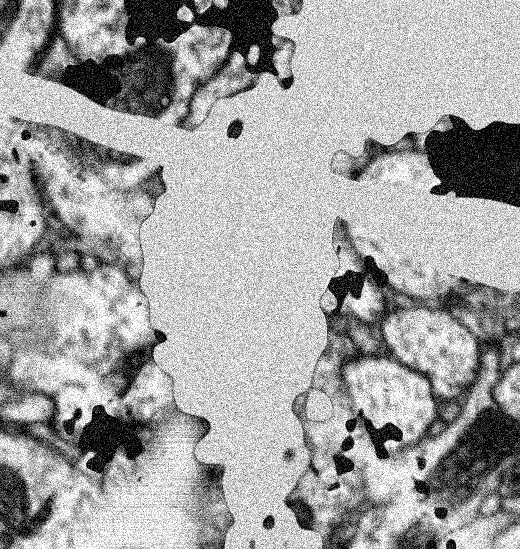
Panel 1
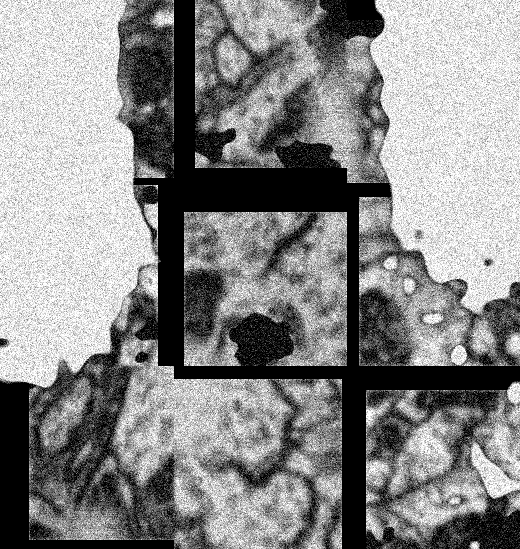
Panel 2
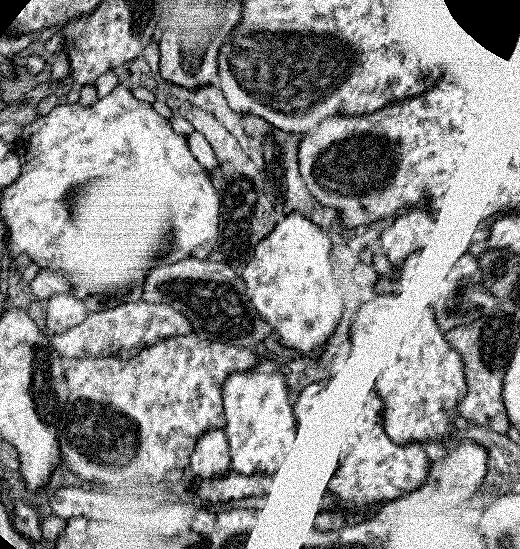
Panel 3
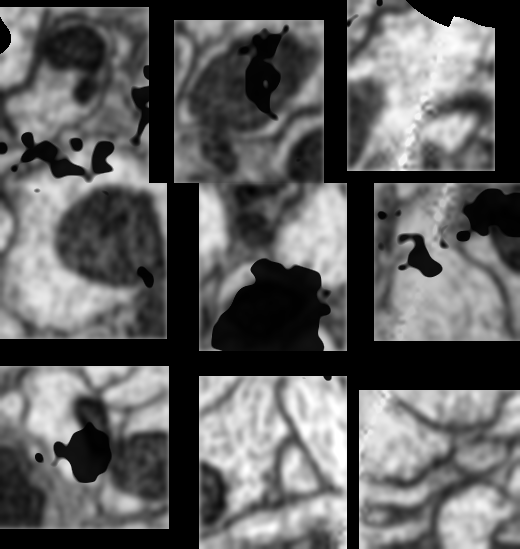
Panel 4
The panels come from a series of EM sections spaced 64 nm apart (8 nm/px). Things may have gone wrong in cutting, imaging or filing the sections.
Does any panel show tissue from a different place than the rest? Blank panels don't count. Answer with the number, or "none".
none

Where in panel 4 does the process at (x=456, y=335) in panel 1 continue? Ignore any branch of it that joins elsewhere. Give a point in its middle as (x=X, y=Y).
(x=402, y=445)

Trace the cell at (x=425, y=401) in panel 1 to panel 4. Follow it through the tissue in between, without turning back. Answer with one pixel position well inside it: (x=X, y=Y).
(x=331, y=424)

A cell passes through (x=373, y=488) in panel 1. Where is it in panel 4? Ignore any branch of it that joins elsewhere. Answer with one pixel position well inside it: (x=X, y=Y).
(x=296, y=471)

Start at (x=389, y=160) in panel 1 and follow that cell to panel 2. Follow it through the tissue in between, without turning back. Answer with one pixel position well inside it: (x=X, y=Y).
(x=236, y=412)

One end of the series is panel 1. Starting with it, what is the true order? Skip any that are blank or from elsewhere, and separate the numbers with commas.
1, 2, 3, 4

